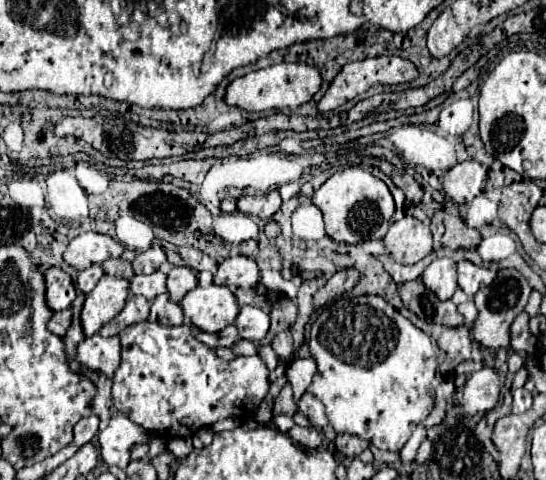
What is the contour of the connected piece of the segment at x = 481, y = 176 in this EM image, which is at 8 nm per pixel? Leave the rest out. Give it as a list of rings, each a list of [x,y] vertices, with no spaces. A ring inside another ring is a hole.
[[[470,159],[452,167],[444,177],[444,191],[456,203],[470,203],[484,191],[486,185],[486,169]]]

